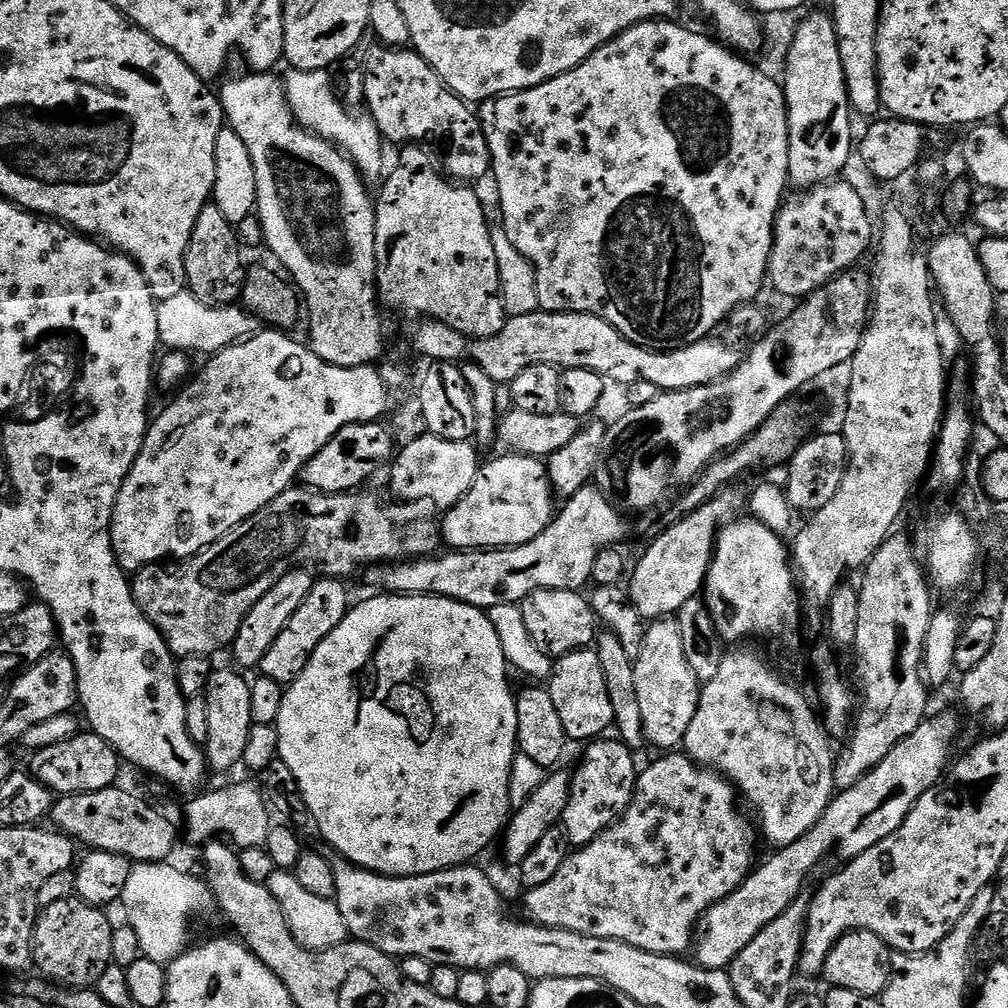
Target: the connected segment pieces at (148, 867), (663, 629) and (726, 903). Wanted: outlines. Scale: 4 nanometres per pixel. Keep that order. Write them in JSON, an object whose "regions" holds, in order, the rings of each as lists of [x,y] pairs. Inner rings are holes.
{"regions":[[[[161,862],[158,864],[133,863],[130,870],[130,879],[126,882],[126,890],[122,897],[124,912],[128,915],[126,924],[138,934],[138,946],[140,955],[146,960],[159,960],[171,962],[176,960],[189,947],[188,931],[192,928],[192,919],[199,912],[204,912],[208,907],[212,908],[214,899],[212,889],[208,887],[203,879],[191,876],[180,868],[175,868],[172,862]]],[[[665,618],[648,624],[642,650],[634,657],[634,686],[638,689],[638,706],[642,710],[644,739],[660,750],[676,750],[690,730],[694,710],[698,710],[701,682],[690,670],[686,642],[682,642],[679,619]]],[[[954,713],[929,715],[922,726],[918,726],[910,738],[902,738],[902,742],[898,742],[898,746],[894,746],[894,750],[890,750],[890,754],[886,754],[862,782],[839,789],[830,806],[826,806],[822,818],[818,818],[816,825],[802,834],[798,842],[775,849],[765,864],[757,863],[753,867],[738,890],[704,913],[694,936],[695,963],[702,968],[727,969],[732,960],[738,958],[738,954],[742,954],[742,950],[746,950],[746,946],[750,946],[750,942],[754,942],[754,938],[758,938],[758,934],[762,934],[762,930],[805,891],[804,883],[831,852],[840,852],[841,861],[847,862],[866,854],[870,846],[878,846],[882,838],[890,838],[890,834],[902,826],[906,814],[914,810],[914,802],[918,802],[926,790],[943,781],[953,759],[952,747],[959,732],[960,720]]]]}

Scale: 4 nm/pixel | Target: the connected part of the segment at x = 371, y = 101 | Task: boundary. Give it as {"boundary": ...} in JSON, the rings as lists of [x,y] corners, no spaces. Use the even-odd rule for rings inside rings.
{"boundary":[[[375,46],[368,52],[368,57],[365,58],[364,64],[362,63],[362,71],[364,74],[364,104],[366,105],[367,115],[371,116],[372,121],[378,126],[381,136],[385,141],[391,142],[392,140],[399,146],[412,146],[417,142],[424,142],[420,140],[441,140],[440,148],[444,151],[444,164],[442,160],[442,168],[451,179],[457,182],[476,182],[472,180],[480,180],[485,175],[489,175],[492,167],[492,159],[490,158],[490,150],[486,138],[482,135],[482,125],[478,119],[477,113],[465,101],[461,100],[459,96],[455,96],[449,88],[442,82],[442,78],[436,73],[431,66],[426,63],[419,54],[414,50],[409,50],[407,47],[403,48],[385,48],[383,46]]]}

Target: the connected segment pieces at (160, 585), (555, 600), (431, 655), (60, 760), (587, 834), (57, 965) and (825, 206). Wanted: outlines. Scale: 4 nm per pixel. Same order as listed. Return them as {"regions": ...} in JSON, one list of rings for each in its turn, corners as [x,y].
{"regions":[[[[293,486],[288,488],[282,494],[278,494],[273,500],[267,504],[262,510],[258,510],[258,514],[254,514],[250,518],[246,518],[234,530],[230,530],[219,540],[214,542],[210,547],[204,548],[194,556],[189,556],[175,568],[175,563],[158,563],[146,566],[142,571],[135,573],[131,577],[132,593],[138,602],[138,606],[146,614],[146,618],[150,623],[164,635],[164,641],[168,643],[168,648],[172,655],[179,658],[181,656],[207,656],[215,657],[215,652],[220,652],[229,647],[236,635],[240,632],[242,622],[246,618],[246,614],[250,614],[250,610],[254,610],[254,602],[258,602],[262,598],[262,594],[266,594],[266,590],[270,590],[278,582],[278,578],[282,578],[282,574],[289,572],[291,568],[298,568],[304,565],[313,566],[317,564],[321,568],[323,575],[328,578],[349,578],[356,571],[367,569],[369,566],[384,566],[389,562],[399,562],[405,558],[423,558],[426,556],[437,555],[442,548],[442,528],[439,523],[436,524],[432,520],[412,520],[405,530],[404,536],[396,529],[396,524],[392,521],[392,516],[386,509],[380,505],[380,500],[376,496],[367,496],[364,490],[353,490],[351,492],[318,492],[307,486]]],[[[538,590],[524,599],[520,609],[522,618],[526,621],[526,630],[542,654],[559,658],[583,648],[592,648],[596,643],[596,611],[592,608],[591,599],[583,591]]],[[[379,595],[372,596],[369,600],[362,601],[361,604],[353,603],[348,609],[346,618],[342,618],[342,622],[338,622],[338,626],[334,626],[332,633],[322,641],[322,646],[318,646],[318,650],[314,650],[306,670],[302,670],[302,674],[298,674],[295,682],[287,685],[284,697],[282,698],[282,710],[275,722],[278,734],[278,758],[282,762],[286,762],[286,766],[290,766],[290,770],[294,773],[294,778],[298,778],[298,786],[302,790],[302,798],[312,815],[311,823],[313,825],[317,824],[320,827],[321,838],[333,848],[331,851],[335,855],[344,857],[351,864],[357,864],[360,868],[377,872],[383,876],[425,876],[431,872],[441,872],[447,868],[471,865],[475,861],[472,860],[475,856],[482,855],[495,840],[497,843],[498,837],[503,833],[510,819],[510,813],[514,808],[510,798],[510,770],[512,769],[514,758],[518,755],[516,746],[516,739],[518,738],[518,710],[516,709],[514,688],[512,692],[511,686],[508,685],[508,672],[510,673],[508,659],[504,656],[502,642],[498,642],[498,633],[494,630],[494,626],[490,626],[490,618],[485,609],[475,608],[469,604],[463,604],[457,600],[442,598],[441,596]]],[[[77,734],[66,742],[58,742],[49,748],[41,748],[30,765],[36,779],[41,780],[57,797],[86,794],[94,790],[106,790],[117,783],[116,775],[122,769],[122,761],[116,751],[95,734]]],[[[597,738],[587,745],[588,748],[584,752],[584,757],[580,760],[576,772],[571,773],[572,785],[570,786],[570,798],[566,802],[566,810],[564,811],[564,819],[562,827],[568,836],[568,843],[572,846],[583,846],[590,843],[594,838],[598,838],[598,834],[602,834],[624,815],[624,811],[630,806],[632,796],[636,792],[636,777],[638,775],[638,767],[636,768],[636,760],[633,749],[627,748],[619,738]]],[[[73,898],[54,902],[36,917],[36,929],[32,939],[34,968],[43,979],[65,988],[91,988],[96,986],[102,974],[114,964],[112,936],[114,924],[108,921],[109,913],[95,908],[85,900]]],[[[844,178],[837,179],[835,182],[827,184],[819,184],[817,188],[809,188],[807,190],[797,191],[795,194],[789,195],[784,203],[780,205],[780,213],[776,215],[776,229],[774,230],[774,246],[770,254],[770,262],[768,263],[768,275],[766,277],[767,283],[772,284],[772,288],[780,296],[800,296],[796,298],[807,298],[816,292],[822,286],[826,286],[831,280],[843,274],[843,272],[851,272],[857,267],[856,264],[864,255],[869,252],[874,244],[874,220],[868,217],[868,208],[864,205],[864,200],[860,197],[860,192],[852,184],[847,184]]]]}

